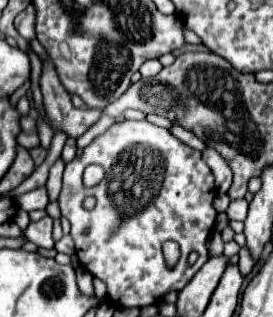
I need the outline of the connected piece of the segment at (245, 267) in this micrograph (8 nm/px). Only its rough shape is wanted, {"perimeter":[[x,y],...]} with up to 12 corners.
{"perimeter":[[242,248],[238,256],[238,268],[242,278],[246,278],[254,268],[250,254]]}

